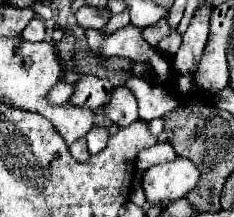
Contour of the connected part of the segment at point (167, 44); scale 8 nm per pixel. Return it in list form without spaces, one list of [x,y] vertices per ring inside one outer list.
[[[174,32],[174,34],[166,36],[162,42],[158,42],[156,48],[158,48],[162,54],[170,54],[170,56],[174,56],[174,54],[178,52],[180,44],[182,44],[182,36],[180,36],[178,32]]]

